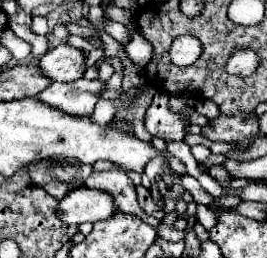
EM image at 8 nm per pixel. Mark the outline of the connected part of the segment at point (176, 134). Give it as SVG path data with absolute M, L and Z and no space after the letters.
M158 91L150 109L146 111L144 123L152 135L162 137L164 141L182 141L186 137L186 127L190 125L190 119L184 113L170 111L168 95L164 91Z

